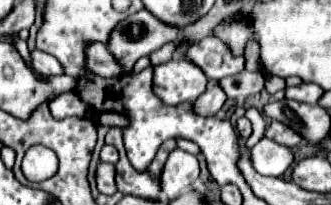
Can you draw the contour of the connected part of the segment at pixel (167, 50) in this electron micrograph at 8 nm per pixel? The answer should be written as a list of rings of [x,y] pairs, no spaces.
[[[179,31],[179,35],[177,35],[177,39],[175,41],[171,41],[171,43],[165,43],[161,49],[157,49],[157,51],[153,51],[151,55],[149,55],[149,59],[151,59],[151,63],[165,63],[165,61],[169,61],[171,57],[173,57],[173,49],[181,43],[181,39],[183,39],[183,33]]]

